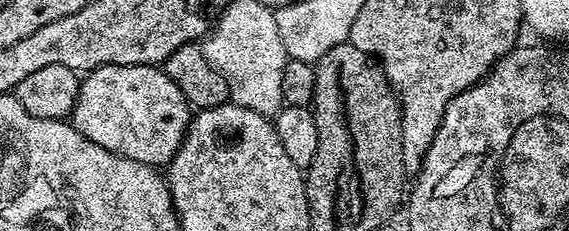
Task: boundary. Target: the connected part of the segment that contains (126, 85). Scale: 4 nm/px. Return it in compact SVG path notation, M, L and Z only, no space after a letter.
M105 65L90 72L78 85L72 113L73 126L84 134L84 138L96 142L96 146L104 146L104 150L151 166L169 165L180 150L191 119L192 105L184 98L180 86L168 78L165 70L155 65Z

